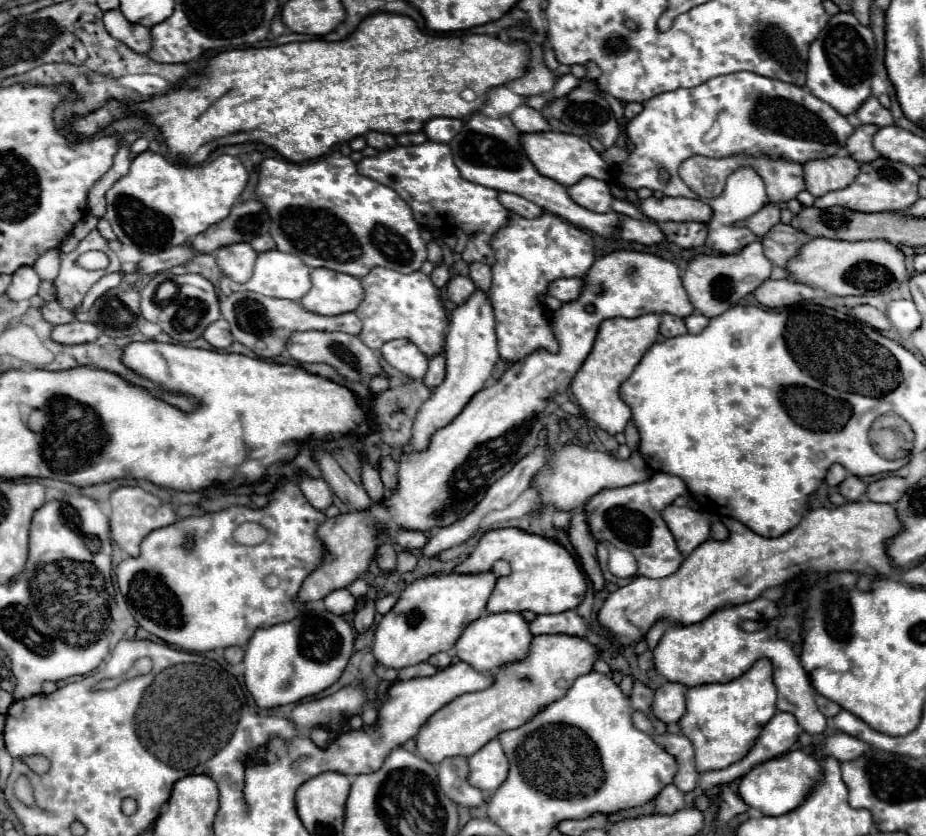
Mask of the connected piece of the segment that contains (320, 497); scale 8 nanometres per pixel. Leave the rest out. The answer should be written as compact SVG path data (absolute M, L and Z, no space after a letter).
M303 478L299 482L299 488L303 492L303 496L307 498L307 502L315 508L315 510L327 510L333 504L333 492L327 486L327 482L323 480L311 480L311 478Z

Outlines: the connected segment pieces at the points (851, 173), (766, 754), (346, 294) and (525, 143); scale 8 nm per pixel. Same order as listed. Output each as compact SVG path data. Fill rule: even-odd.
M849 156L815 158L803 164L805 188L813 196L821 196L831 190L841 190L849 186L859 174L859 164Z
M777 712L777 714L763 726L763 730L761 730L757 742L751 746L749 754L747 754L743 760L731 764L729 768L717 770L717 772L705 772L705 774L701 776L701 780L699 780L699 786L697 786L693 792L685 794L685 802L691 804L691 800L693 800L697 794L703 794L707 788L711 788L711 786L719 786L719 784L729 784L729 782L733 782L735 778L741 778L743 774L747 774L753 766L757 766L757 764L761 764L761 762L765 762L765 760L771 760L771 758L777 758L777 756L789 752L789 750L797 744L797 736L799 736L799 734L801 734L801 726L797 724L795 716L789 714L789 712Z
M319 268L311 270L313 286L301 298L305 310L323 316L339 316L353 312L363 300L361 282L349 274Z
M533 132L533 134L521 134L519 142L535 166L535 170L563 186L571 186L583 176L593 176L599 180L611 180L611 170L605 166L603 158L589 146L587 140L575 134L559 134L559 132Z

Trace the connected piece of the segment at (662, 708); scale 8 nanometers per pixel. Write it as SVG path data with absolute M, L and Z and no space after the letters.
M667 682L655 690L653 706L655 718L661 722L677 722L685 714L685 686L677 682Z

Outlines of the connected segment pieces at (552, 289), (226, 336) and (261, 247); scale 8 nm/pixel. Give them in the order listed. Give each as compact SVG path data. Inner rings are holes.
M567 278L567 280L555 280L549 284L547 288L547 294L561 300L561 302L571 302L579 296L581 292L581 286L583 286L583 280L581 278Z
M217 320L213 322L211 326L207 326L207 330L203 332L203 338L215 346L215 348L227 348L231 342L233 342L233 336L229 332L229 326L227 326L227 320Z
M263 234L259 238L253 238L251 240L251 246L257 250L257 252L267 252L267 250L273 250L275 248L275 240L271 238L271 234Z

